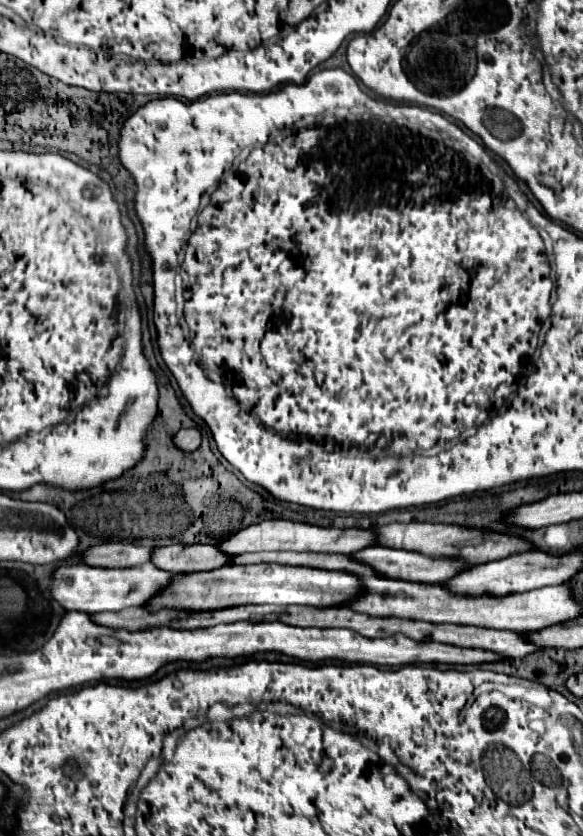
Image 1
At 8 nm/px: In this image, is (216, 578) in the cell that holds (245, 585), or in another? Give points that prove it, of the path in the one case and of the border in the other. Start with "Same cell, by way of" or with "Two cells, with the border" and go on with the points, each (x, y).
Same cell, by way of (231, 575)

